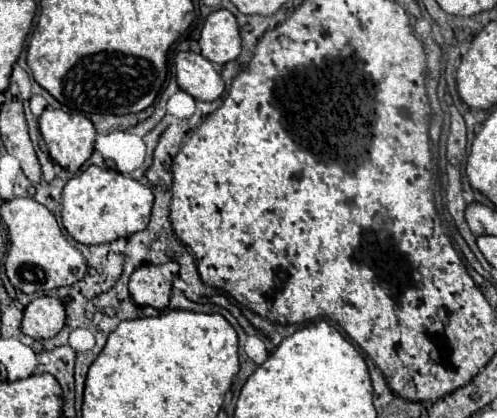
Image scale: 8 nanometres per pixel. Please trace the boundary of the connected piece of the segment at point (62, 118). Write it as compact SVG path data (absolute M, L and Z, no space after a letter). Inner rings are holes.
M47 107L39 118L39 130L41 130L41 136L47 144L49 156L69 172L77 172L93 154L95 126L89 118L85 118L81 113L67 114L62 109Z

